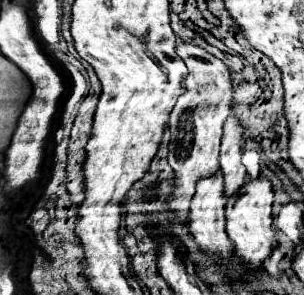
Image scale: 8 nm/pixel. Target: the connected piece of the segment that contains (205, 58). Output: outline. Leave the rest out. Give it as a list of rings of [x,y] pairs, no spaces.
[[[176,38],[176,52],[180,60],[188,66],[188,78],[184,78],[184,94],[176,100],[172,114],[168,118],[168,162],[176,172],[176,188],[172,190],[170,210],[178,212],[178,220],[188,220],[190,198],[194,196],[196,180],[218,170],[218,154],[222,140],[222,124],[232,110],[232,80],[230,70],[224,60],[210,54],[206,48]]]

